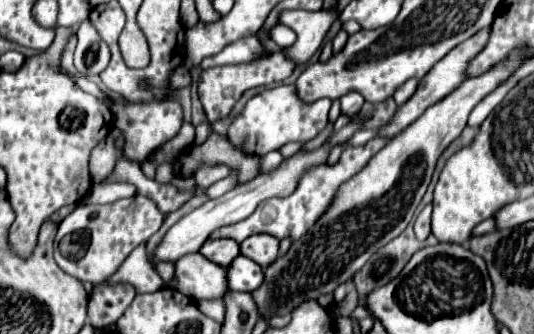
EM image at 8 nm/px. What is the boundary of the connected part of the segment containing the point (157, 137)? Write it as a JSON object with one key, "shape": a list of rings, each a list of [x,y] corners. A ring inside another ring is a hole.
{"shape":[[[156,90],[156,100],[148,104],[130,104],[130,106],[120,106],[112,104],[112,114],[114,114],[114,126],[120,128],[126,134],[126,144],[124,144],[124,154],[134,160],[134,162],[144,162],[148,154],[152,154],[160,144],[170,140],[182,126],[182,108],[178,102],[168,102],[166,92]]]}

